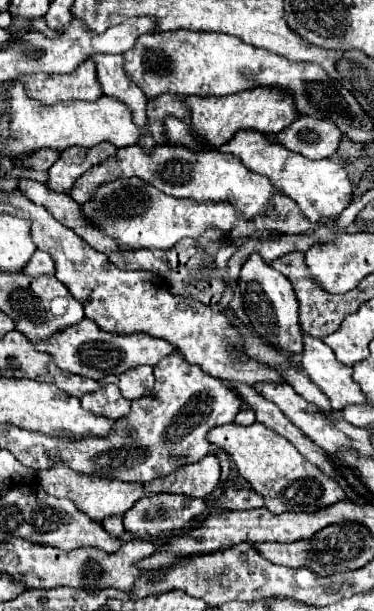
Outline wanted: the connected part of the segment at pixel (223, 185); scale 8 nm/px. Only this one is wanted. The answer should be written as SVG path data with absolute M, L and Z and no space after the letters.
M138 145L118 149L114 157L90 169L90 173L84 173L76 181L70 197L82 205L92 197L94 189L100 183L114 181L118 177L140 177L152 183L156 189L164 191L166 195L180 197L180 199L192 199L200 203L226 201L236 207L242 219L254 219L256 215L262 215L268 209L272 209L272 203L270 203L274 193L272 183L264 175L248 171L238 157L222 153L222 151L210 151L210 149L200 149L198 153L194 153L186 147L172 147L172 145L158 145L154 153L150 155L144 153Z

